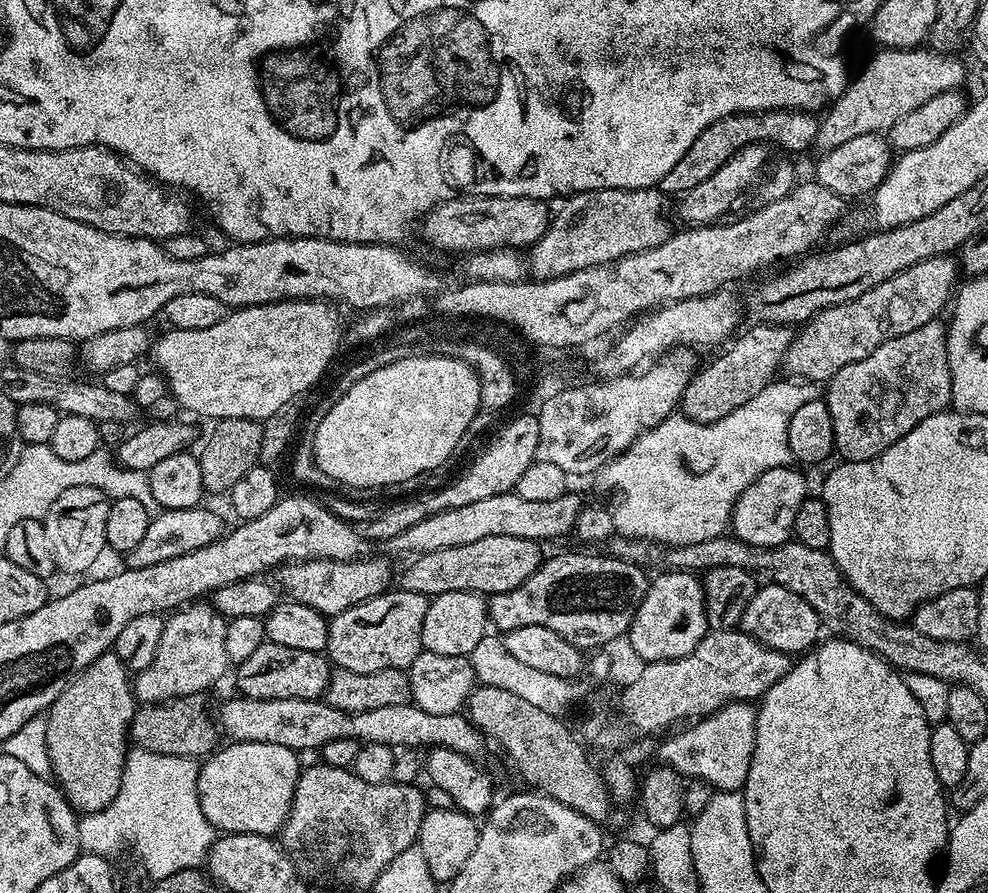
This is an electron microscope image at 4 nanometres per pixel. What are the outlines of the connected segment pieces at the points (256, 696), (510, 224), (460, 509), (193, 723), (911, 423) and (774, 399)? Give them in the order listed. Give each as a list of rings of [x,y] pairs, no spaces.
[[[265,642],[250,654],[250,658],[246,658],[246,662],[235,665],[235,671],[239,695],[249,700],[319,700],[327,693],[334,668],[324,652],[290,650],[290,646]]]
[[[457,194],[422,217],[424,236],[444,252],[489,252],[495,248],[527,250],[542,238],[550,219],[549,205],[529,196],[465,196]]]
[[[516,491],[494,494],[494,498],[481,498],[478,502],[470,502],[467,506],[454,506],[450,510],[442,510],[430,518],[424,518],[422,522],[414,522],[410,530],[402,530],[394,538],[386,541],[386,548],[392,552],[412,552],[411,554],[423,554],[434,550],[446,550],[450,546],[467,546],[470,542],[479,542],[481,538],[494,538],[494,534],[506,534],[510,538],[530,538],[537,542],[544,540],[556,540],[573,531],[576,527],[576,519],[582,511],[582,503],[575,496],[575,491],[562,494],[562,498],[546,498],[545,500],[527,500]]]
[[[195,692],[193,696],[137,707],[130,729],[131,743],[137,748],[146,748],[149,752],[157,752],[163,756],[207,757],[217,747],[218,741],[212,737],[208,704],[204,699],[205,693]]]
[[[939,319],[926,322],[908,334],[898,334],[898,338],[890,338],[890,342],[882,342],[874,354],[866,354],[862,362],[850,362],[850,366],[842,366],[834,378],[827,381],[828,396],[826,403],[830,410],[830,418],[834,422],[835,451],[840,452],[839,459],[869,460],[882,454],[898,438],[905,436],[918,422],[930,418],[934,414],[945,411],[952,403],[952,387],[950,386],[950,362],[948,361],[948,330]]]
[[[777,378],[771,384],[764,387],[754,398],[750,398],[750,402],[746,402],[746,406],[738,406],[738,410],[733,410],[730,414],[726,414],[726,418],[718,418],[718,422],[699,424],[683,414],[673,414],[666,417],[662,422],[658,422],[658,426],[654,426],[650,430],[643,432],[627,450],[615,456],[608,464],[600,467],[598,473],[601,486],[609,488],[610,491],[617,492],[620,495],[612,508],[612,517],[614,518],[614,526],[617,533],[621,536],[628,536],[631,540],[647,540],[653,545],[667,546],[670,548],[690,546],[694,542],[706,542],[706,538],[718,538],[725,535],[729,531],[732,522],[732,508],[736,504],[736,499],[742,494],[742,490],[746,490],[746,486],[750,486],[750,482],[754,482],[759,476],[766,474],[766,470],[786,468],[793,463],[792,451],[788,445],[790,418],[794,418],[794,413],[801,406],[806,406],[806,402],[817,400],[818,392],[816,392],[816,388],[817,385],[810,380]]]

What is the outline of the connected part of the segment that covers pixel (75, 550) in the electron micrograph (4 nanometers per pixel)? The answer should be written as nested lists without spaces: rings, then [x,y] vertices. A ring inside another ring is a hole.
[[[74,486],[66,494],[58,494],[58,502],[50,506],[43,518],[50,550],[54,550],[57,569],[64,572],[84,572],[96,564],[96,559],[106,552],[106,514],[110,497],[94,486]]]

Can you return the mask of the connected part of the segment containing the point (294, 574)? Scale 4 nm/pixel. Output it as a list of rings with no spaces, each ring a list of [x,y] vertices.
[[[370,556],[354,560],[293,560],[280,565],[278,584],[283,591],[284,588],[288,591],[287,595],[291,599],[299,600],[331,618],[342,610],[380,596],[393,587],[394,572],[392,576],[391,566],[376,556]]]

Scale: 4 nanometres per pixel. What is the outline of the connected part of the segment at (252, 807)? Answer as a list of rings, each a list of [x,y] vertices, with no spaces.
[[[228,742],[200,764],[198,802],[220,834],[249,832],[275,837],[283,828],[301,774],[298,753],[274,742]]]

